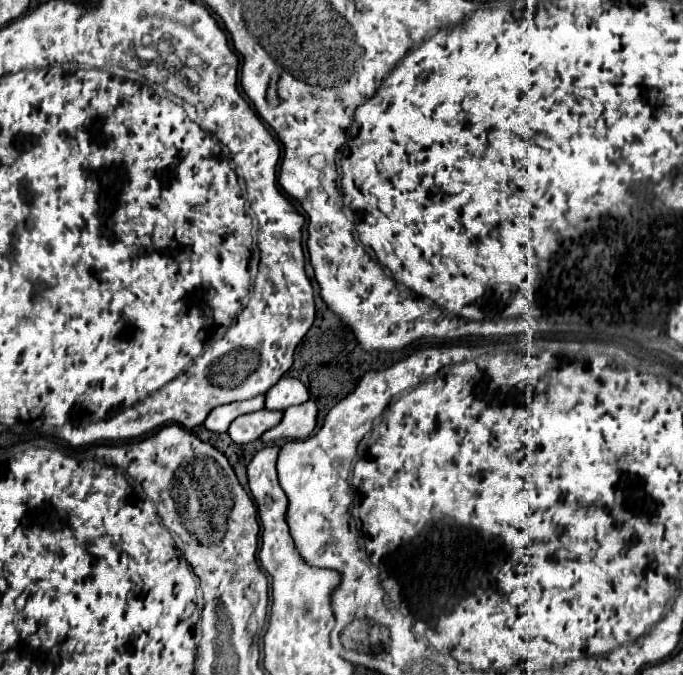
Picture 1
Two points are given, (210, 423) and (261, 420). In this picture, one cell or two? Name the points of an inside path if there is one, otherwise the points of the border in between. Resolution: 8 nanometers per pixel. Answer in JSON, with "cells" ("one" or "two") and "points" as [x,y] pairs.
{"cells":"two","points":[[227,433],[229,426],[233,423],[233,420],[235,420],[235,418],[238,418],[243,414],[257,412],[257,410],[262,410],[264,407]]}

